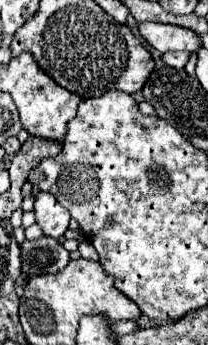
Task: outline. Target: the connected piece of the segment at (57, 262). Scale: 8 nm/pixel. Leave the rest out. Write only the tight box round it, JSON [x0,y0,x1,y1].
[21,236,69,276]

